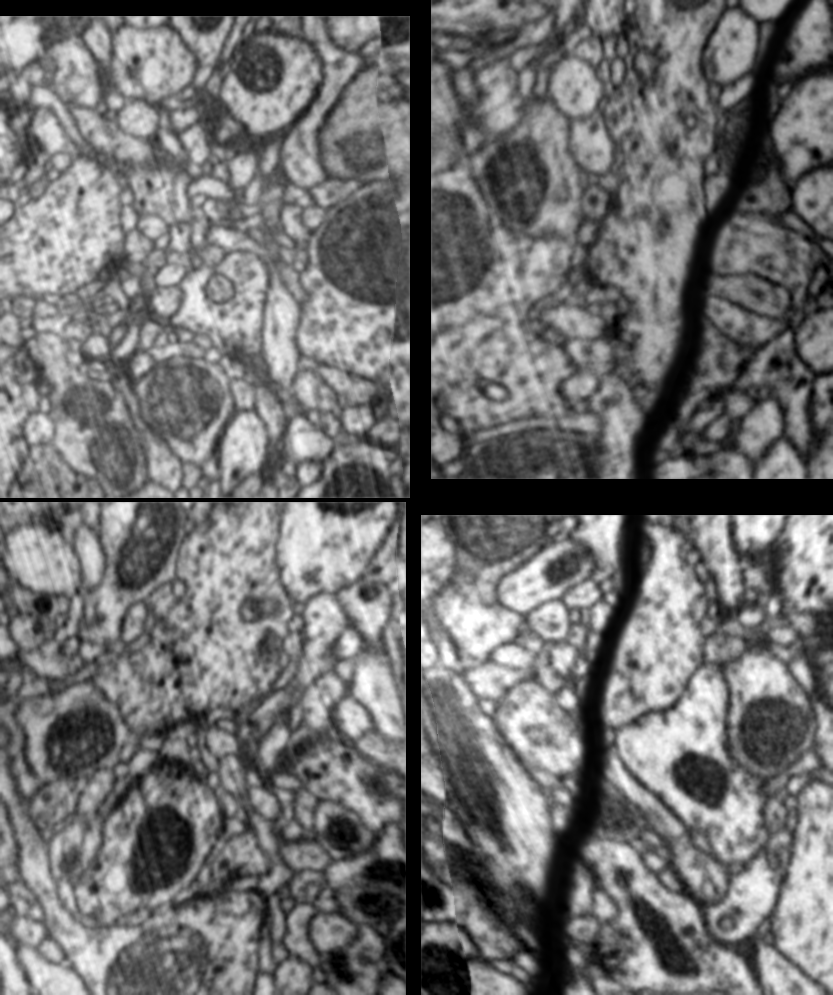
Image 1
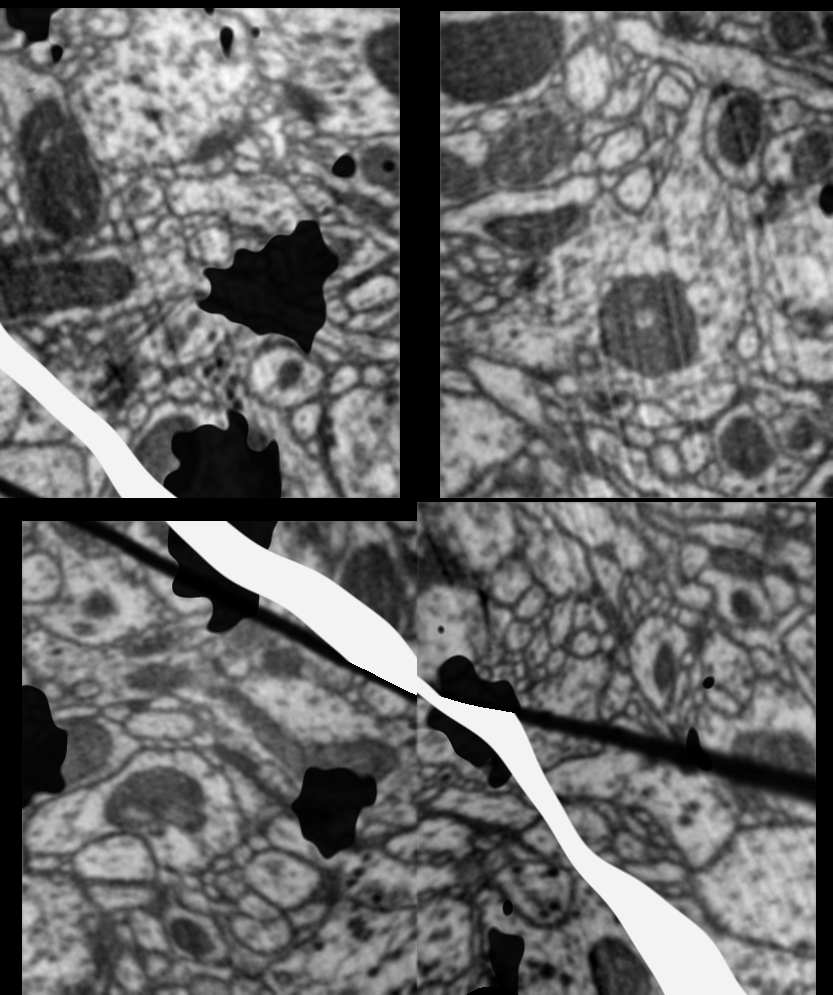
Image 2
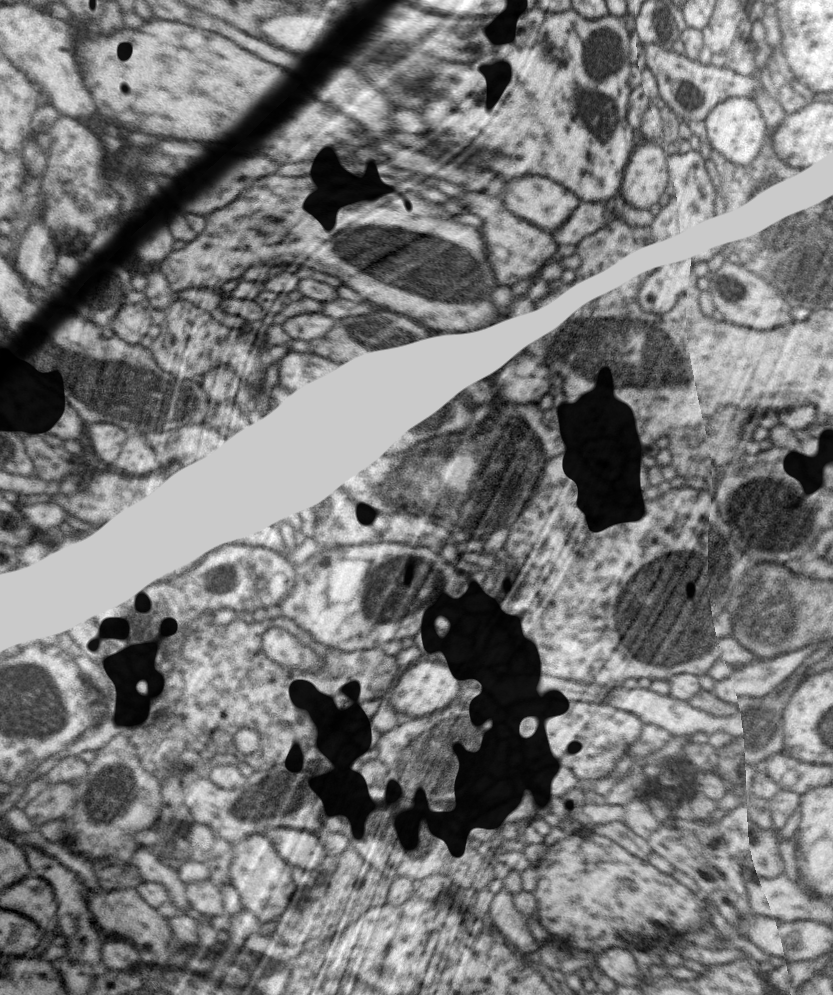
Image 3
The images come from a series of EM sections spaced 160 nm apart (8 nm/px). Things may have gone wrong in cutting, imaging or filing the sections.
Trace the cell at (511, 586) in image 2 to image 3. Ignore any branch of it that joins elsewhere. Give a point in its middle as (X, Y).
(395, 338)

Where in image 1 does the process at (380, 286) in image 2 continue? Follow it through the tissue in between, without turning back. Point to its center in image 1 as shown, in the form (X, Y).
(243, 449)

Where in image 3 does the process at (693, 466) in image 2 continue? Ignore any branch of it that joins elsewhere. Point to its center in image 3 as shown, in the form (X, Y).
(136, 458)

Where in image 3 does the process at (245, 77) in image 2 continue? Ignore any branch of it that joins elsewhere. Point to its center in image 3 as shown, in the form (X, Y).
(595, 889)

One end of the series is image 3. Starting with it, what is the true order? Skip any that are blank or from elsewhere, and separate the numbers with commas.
3, 1, 2

